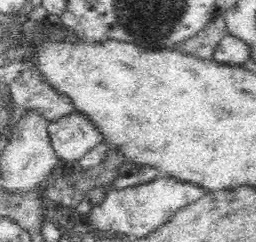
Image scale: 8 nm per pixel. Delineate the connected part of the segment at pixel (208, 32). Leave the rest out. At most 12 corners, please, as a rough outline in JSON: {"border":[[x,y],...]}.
{"border":[[215,17],[201,32],[174,46],[176,51],[213,59],[228,34],[226,20]]}

